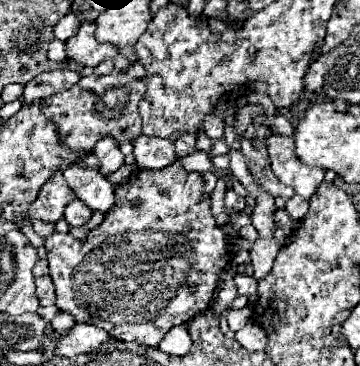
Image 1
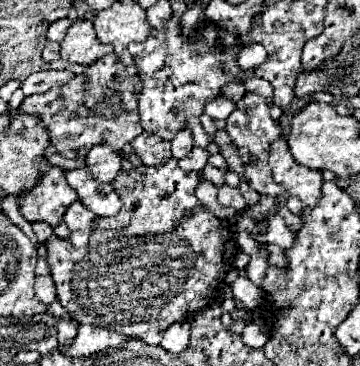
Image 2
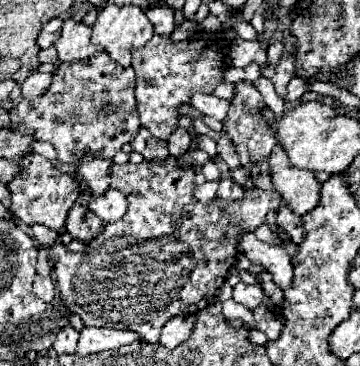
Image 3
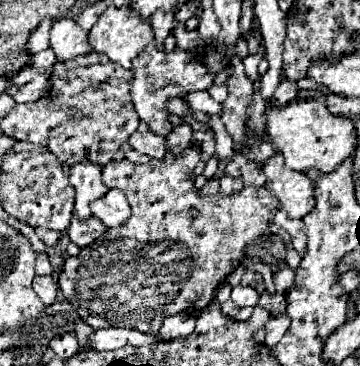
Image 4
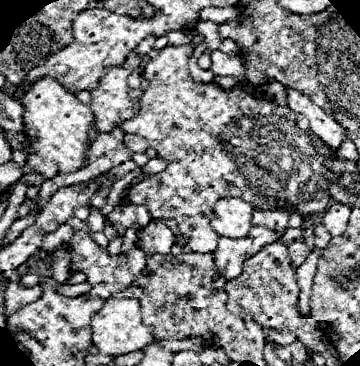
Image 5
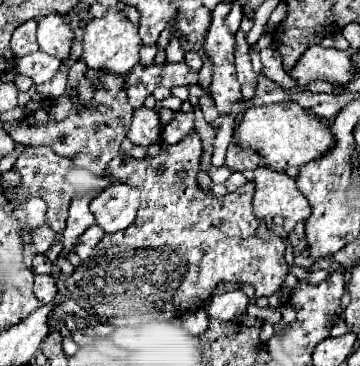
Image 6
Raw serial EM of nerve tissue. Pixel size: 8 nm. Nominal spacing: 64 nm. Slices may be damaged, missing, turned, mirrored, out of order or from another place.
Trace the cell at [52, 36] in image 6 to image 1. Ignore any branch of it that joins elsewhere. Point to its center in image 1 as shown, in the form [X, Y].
[85, 48]

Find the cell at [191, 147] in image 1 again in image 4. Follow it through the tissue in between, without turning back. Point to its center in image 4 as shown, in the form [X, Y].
[180, 140]

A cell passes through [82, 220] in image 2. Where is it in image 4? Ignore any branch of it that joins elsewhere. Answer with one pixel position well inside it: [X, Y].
[83, 233]

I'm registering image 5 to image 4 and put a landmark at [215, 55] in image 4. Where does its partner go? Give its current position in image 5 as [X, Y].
[49, 237]

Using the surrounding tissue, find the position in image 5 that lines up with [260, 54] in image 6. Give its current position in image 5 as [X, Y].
[20, 204]

